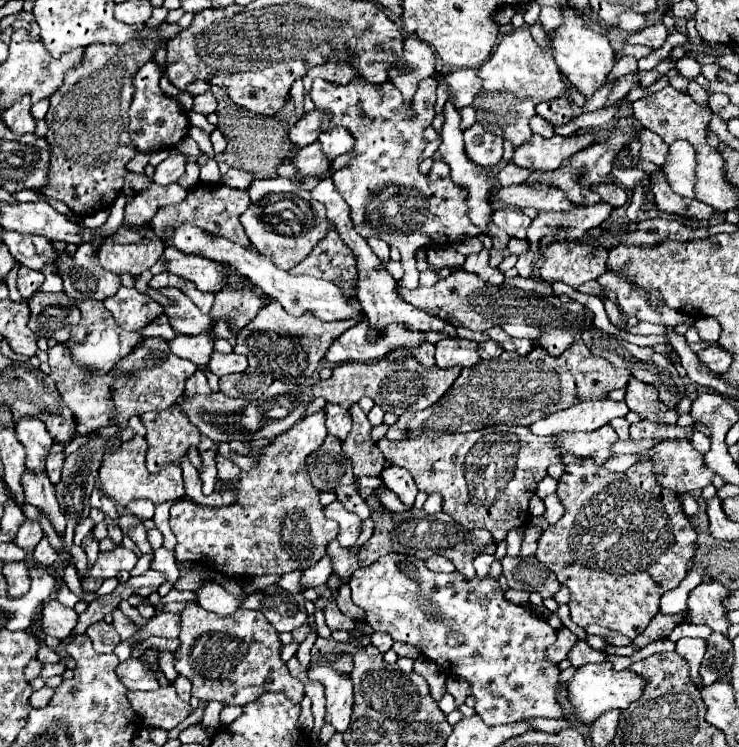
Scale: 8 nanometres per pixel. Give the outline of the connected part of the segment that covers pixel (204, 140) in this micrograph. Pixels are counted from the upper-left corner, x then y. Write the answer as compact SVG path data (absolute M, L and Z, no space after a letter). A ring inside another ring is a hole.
M190 127L188 134L193 138L204 154L209 158L215 157L216 154L213 151L210 136L207 133L198 127Z

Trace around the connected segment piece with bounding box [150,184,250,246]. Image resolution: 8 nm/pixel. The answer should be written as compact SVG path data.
M198 184L192 190L188 190L188 196L182 204L160 208L156 212L156 216L152 218L150 226L154 228L154 234L162 238L162 236L168 236L168 228L178 228L182 222L190 222L190 224L196 224L200 230L204 230L208 234L224 236L224 238L228 238L232 242L238 242L242 246L250 246L250 240L246 238L244 228L240 224L240 216L246 212L248 204L250 204L248 192L232 190L224 184L210 184L210 186Z

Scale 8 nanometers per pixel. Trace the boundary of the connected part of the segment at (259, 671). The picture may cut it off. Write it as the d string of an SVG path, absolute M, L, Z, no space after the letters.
M188 604L180 616L180 646L174 652L174 670L192 682L192 696L204 702L220 702L224 706L246 706L266 692L284 692L288 700L302 702L304 684L290 676L280 658L280 638L262 612L238 610L232 616L220 616L204 610L200 604Z

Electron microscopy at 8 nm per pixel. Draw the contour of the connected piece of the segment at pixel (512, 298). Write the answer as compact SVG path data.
M458 270L452 272L448 278L438 280L434 286L430 288L422 288L418 286L416 290L408 290L408 288L398 288L396 290L398 296L428 312L434 314L436 318L444 318L450 324L456 326L464 326L468 330L488 330L492 326L504 326L504 324L530 324L530 326L538 326L542 328L542 336L540 336L540 346L544 350L548 350L548 354L562 354L572 342L580 340L580 332L586 326L586 308L580 302L560 302L558 296L540 296L536 292L524 292L512 286L494 286L488 282L482 282L476 274L466 272L466 270Z

